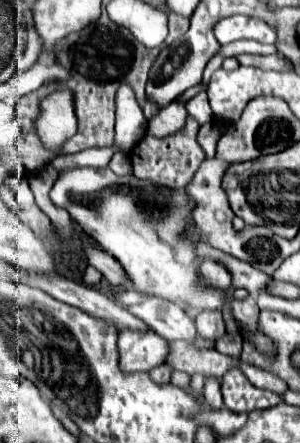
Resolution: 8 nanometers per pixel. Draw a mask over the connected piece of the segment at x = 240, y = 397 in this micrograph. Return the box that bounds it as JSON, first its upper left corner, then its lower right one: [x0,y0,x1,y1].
[221,370,267,412]

